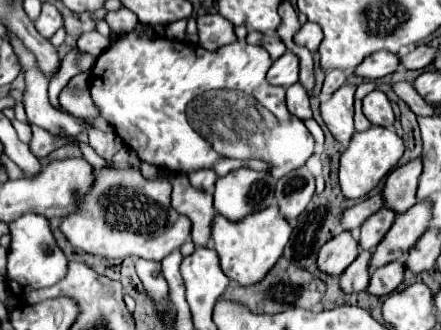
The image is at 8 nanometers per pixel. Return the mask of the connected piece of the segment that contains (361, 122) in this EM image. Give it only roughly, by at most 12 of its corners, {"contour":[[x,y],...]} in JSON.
{"contour":[[362,103],[354,105],[356,131],[366,131],[370,127],[362,113]]}

